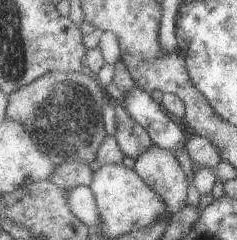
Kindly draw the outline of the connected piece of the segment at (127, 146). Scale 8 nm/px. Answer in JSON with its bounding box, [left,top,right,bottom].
[112,101,152,160]

